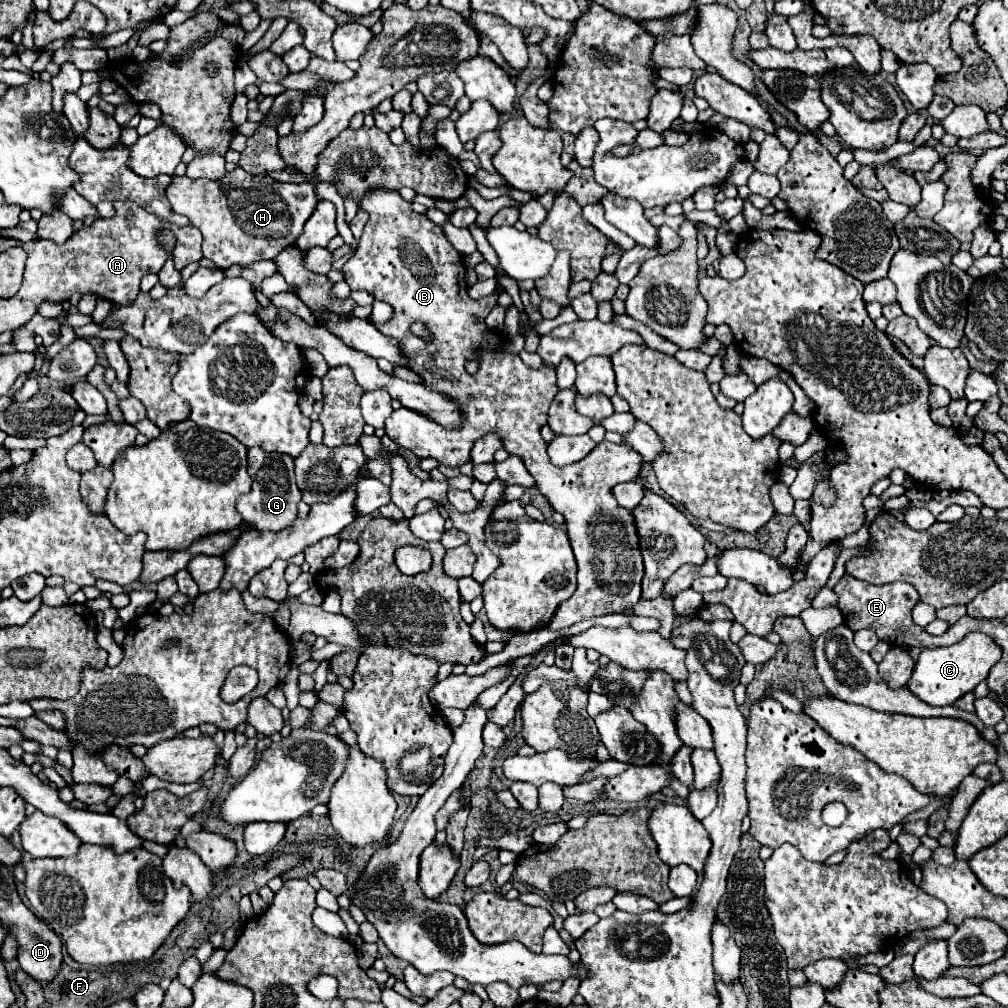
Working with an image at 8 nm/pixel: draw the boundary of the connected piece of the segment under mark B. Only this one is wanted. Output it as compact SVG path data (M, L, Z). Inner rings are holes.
M373 190L369 198L365 198L361 208L369 212L369 222L363 228L363 236L359 238L359 246L355 254L343 266L345 282L353 290L367 290L369 294L375 296L375 300L385 300L387 304L393 306L393 320L383 324L381 332L399 342L401 354L407 358L409 370L419 374L423 384L429 390L435 390L443 396L453 398L461 410L461 426L447 430L445 426L437 424L425 414L419 414L411 408L399 408L385 422L387 436L399 446L409 448L419 458L431 456L439 464L453 468L453 466L463 466L465 462L469 462L469 450L477 438L485 434L497 434L503 442L503 448L509 454L523 458L529 474L535 478L535 486L551 502L551 506L565 516L569 542L573 546L575 560L579 566L575 594L567 602L563 602L563 606L559 606L559 610L555 612L555 618L549 622L547 628L553 632L559 632L581 620L629 612L641 600L643 560L639 554L639 538L635 534L631 510L625 510L617 504L617 500L611 494L611 488L619 482L635 480L641 470L643 456L637 454L629 444L611 444L603 440L581 462L575 462L573 466L563 466L563 468L553 466L547 456L547 442L541 438L541 428L547 422L547 410L559 390L555 384L555 370L547 366L539 370L527 368L517 354L505 352L504 337L497 331L487 328L485 316L497 304L495 302L497 292L479 300L473 300L467 294L463 256L447 240L443 228L433 224L425 214L413 212L411 204L405 202L399 196L399 192ZM417 320L421 320L425 328L431 332L431 340L423 340L411 332L411 326ZM475 356L479 358L479 370L475 374L469 374L467 362Z

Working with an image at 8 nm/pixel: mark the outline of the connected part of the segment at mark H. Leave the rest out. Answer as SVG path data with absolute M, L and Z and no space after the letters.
M171 176L171 184L165 190L167 200L175 214L187 216L191 226L199 228L203 234L203 256L213 260L217 268L225 270L233 264L251 266L253 262L273 260L281 250L293 246L295 240L303 234L303 226L317 206L317 196L313 184L283 184L273 178L189 178L189 176Z

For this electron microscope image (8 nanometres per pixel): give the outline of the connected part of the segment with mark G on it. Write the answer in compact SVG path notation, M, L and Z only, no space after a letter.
M259 446L247 450L249 458L249 476L253 478L253 490L239 498L237 510L243 520L255 530L271 530L279 532L289 528L297 520L297 504L301 500L301 492L295 482L295 458L289 454L267 452Z

